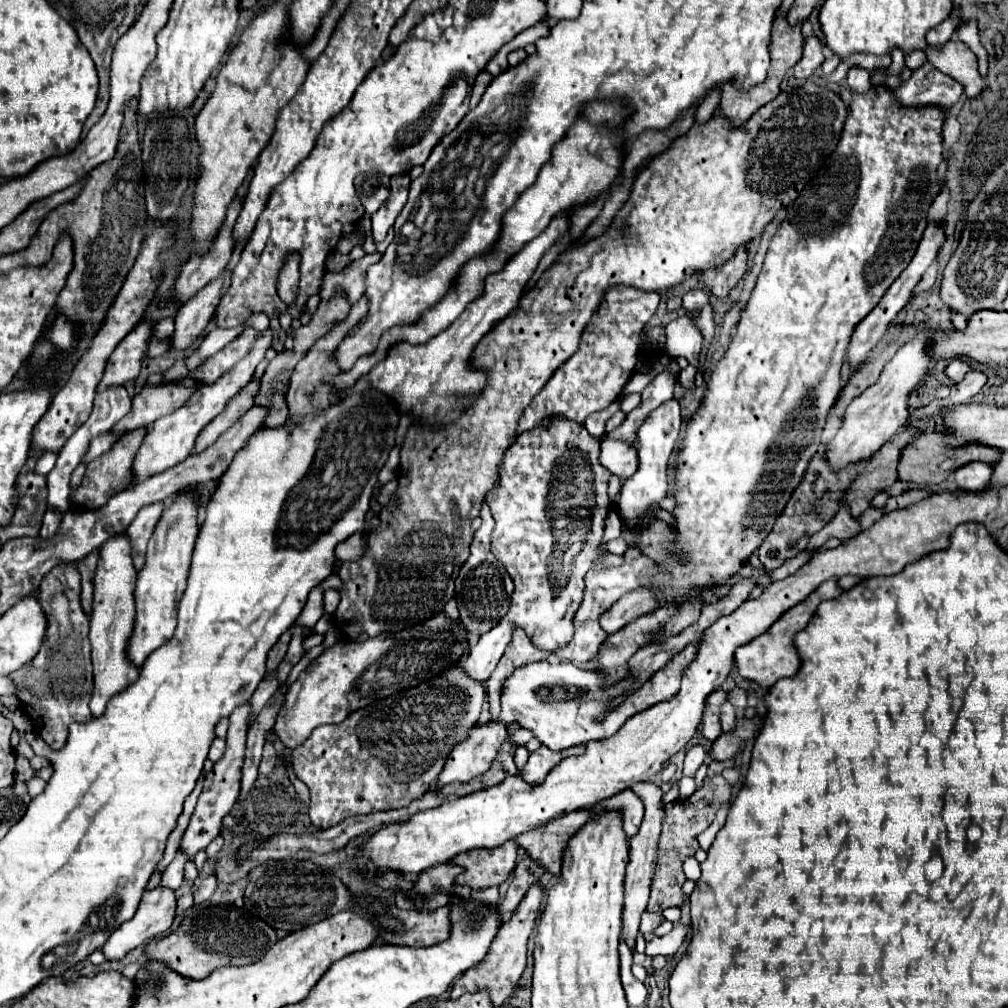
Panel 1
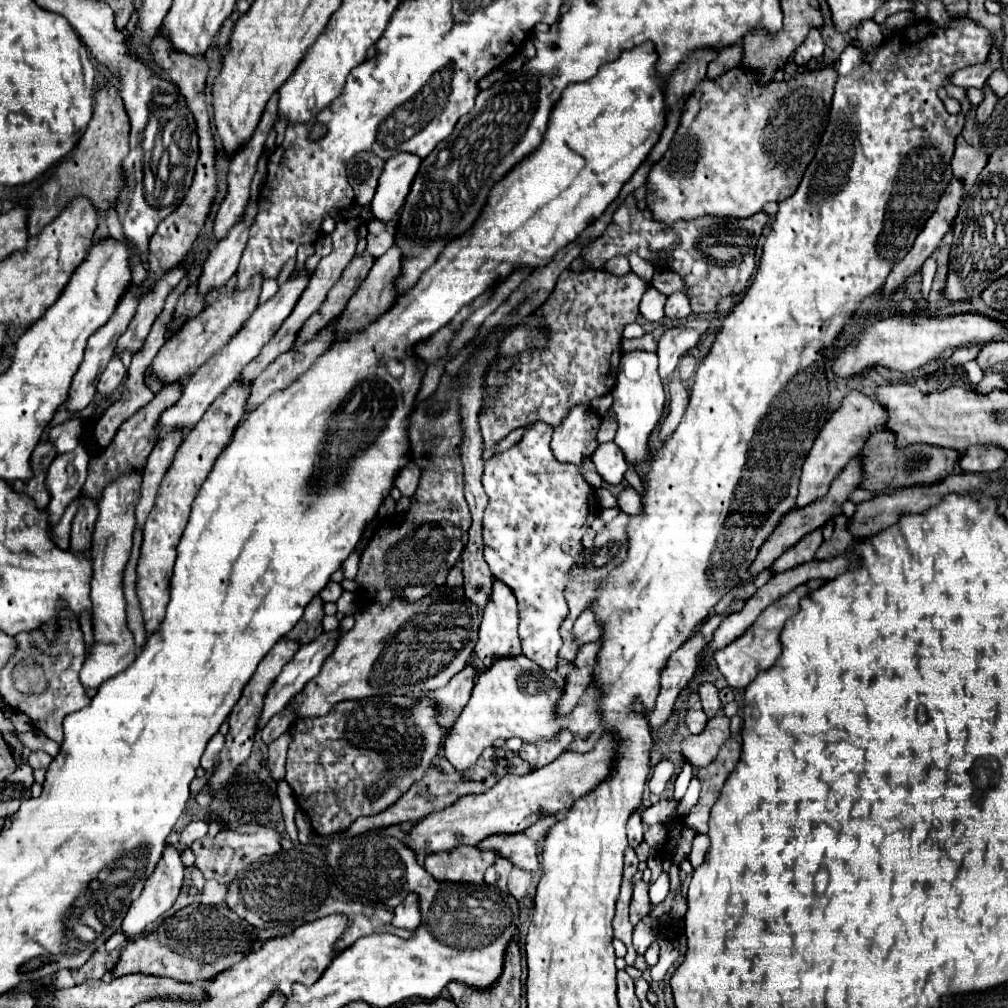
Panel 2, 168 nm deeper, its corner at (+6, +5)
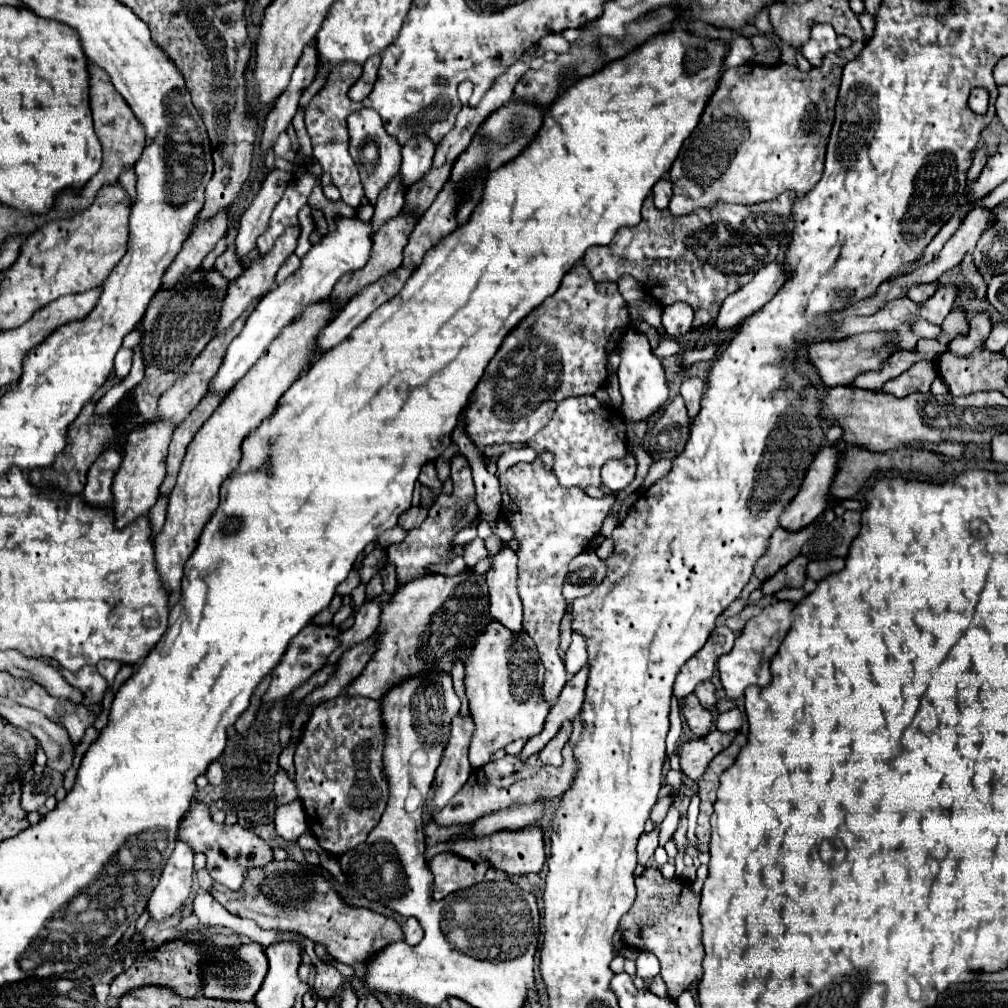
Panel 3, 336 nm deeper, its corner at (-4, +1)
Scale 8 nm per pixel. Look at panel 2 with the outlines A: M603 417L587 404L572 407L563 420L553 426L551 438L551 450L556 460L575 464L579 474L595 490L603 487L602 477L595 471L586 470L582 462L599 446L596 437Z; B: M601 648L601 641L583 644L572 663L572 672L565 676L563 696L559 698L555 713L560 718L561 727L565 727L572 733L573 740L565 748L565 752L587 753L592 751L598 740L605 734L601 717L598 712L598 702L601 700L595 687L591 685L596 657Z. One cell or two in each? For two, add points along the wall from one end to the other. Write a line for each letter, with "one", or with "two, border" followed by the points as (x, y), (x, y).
A: one
B: two, border (590, 684), (575, 706), (560, 718)

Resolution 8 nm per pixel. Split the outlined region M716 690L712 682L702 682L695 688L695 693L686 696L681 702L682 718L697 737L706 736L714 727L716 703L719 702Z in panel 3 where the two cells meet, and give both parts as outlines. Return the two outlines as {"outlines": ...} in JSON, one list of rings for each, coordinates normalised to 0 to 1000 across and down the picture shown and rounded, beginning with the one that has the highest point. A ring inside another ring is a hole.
{"outlines":[[[[704,676],[696,677],[696,679],[692,680],[689,683],[689,689],[691,690],[693,697],[701,702],[701,704],[706,705],[707,708],[711,708],[710,697],[713,696],[710,691],[710,683],[708,683],[708,679]]],[[[689,688],[681,690],[676,697],[677,712],[680,713],[686,726],[691,731],[700,730],[708,721],[709,708],[693,697]]]]}

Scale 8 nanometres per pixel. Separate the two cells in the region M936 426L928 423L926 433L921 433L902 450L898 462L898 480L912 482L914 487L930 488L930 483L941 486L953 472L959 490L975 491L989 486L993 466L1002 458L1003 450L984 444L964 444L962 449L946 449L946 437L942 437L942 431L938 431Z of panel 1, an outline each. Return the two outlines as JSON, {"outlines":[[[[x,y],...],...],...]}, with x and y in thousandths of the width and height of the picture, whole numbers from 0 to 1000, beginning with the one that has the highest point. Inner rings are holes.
{"outlines":[[[[921,420],[919,430],[914,430],[900,443],[895,446],[895,452],[891,458],[891,476],[902,477],[907,483],[923,484],[923,479],[930,479],[930,482],[940,474],[948,465],[965,458],[976,458],[986,462],[994,454],[995,446],[983,444],[983,441],[956,440],[954,445],[938,445],[938,434],[935,434],[935,428],[929,426],[930,422]]],[[[965,458],[948,465],[945,469],[951,486],[974,486],[982,481],[985,462],[976,458]]]]}

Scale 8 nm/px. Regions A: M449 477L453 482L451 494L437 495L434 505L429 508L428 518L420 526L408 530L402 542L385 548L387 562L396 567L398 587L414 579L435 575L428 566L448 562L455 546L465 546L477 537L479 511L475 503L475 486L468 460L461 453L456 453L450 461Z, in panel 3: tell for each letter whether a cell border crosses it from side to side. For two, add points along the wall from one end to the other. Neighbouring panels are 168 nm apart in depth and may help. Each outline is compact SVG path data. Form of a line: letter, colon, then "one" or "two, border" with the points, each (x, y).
A: two, border (477, 522), (464, 527), (453, 538), (451, 543), (454, 546)

